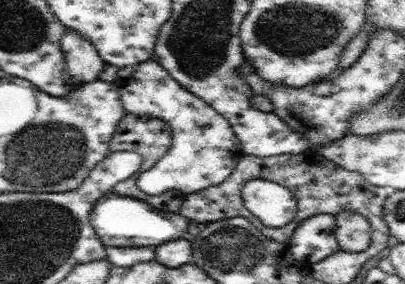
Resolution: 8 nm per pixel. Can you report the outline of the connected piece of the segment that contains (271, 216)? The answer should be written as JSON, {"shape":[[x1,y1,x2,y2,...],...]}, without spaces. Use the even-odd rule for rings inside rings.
{"shape":[[250,179,242,187,242,198,247,210,264,225,284,226,296,216,297,197,277,182]]}

